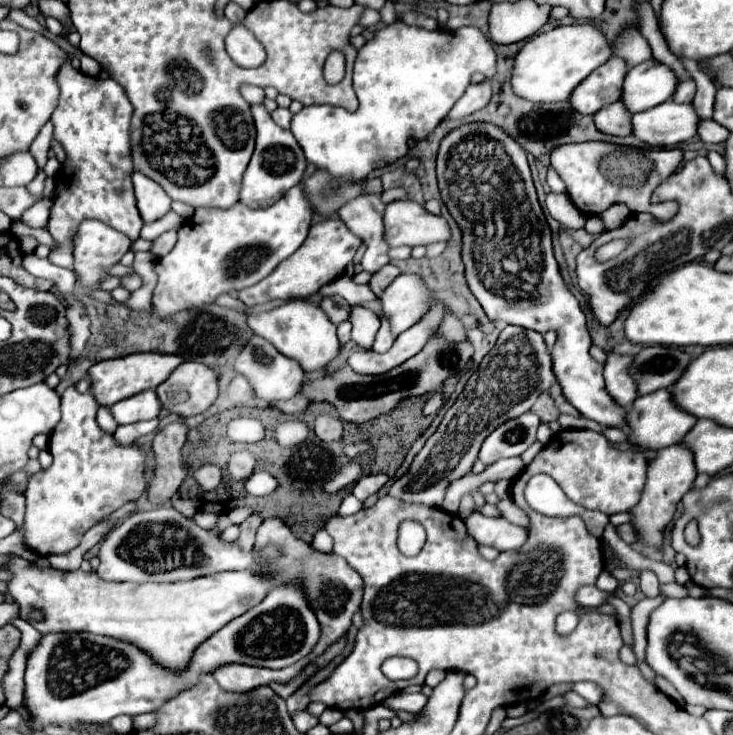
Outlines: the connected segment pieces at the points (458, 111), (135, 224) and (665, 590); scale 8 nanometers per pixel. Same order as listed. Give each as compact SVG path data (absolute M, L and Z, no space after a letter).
M489 81L479 83L479 85L469 85L465 95L453 105L453 109L447 113L445 119L463 119L479 109L483 109L487 105L487 101L491 99L491 85Z
M69 59L57 73L57 85L61 93L51 115L51 123L55 125L53 137L65 149L65 161L53 175L55 189L51 195L47 231L57 245L51 249L47 259L57 267L73 269L71 245L81 221L103 221L133 241L139 239L143 221L135 207L131 183L133 165L129 157L129 121L133 107L125 91L113 79L83 75L71 67Z
M665 583L665 585L659 587L659 591L661 591L665 597L685 597L685 595L687 595L687 591L685 591L681 585L677 585L677 583Z

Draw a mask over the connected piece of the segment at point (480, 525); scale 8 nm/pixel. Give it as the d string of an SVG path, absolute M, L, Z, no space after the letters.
M473 513L469 521L465 519L465 525L469 525L467 531L479 545L489 545L499 551L521 549L521 545L529 539L525 527L513 525L503 517L485 517L481 513Z

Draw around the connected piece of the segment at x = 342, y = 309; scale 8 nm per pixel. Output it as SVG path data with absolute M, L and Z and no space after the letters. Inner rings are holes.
M339 296L323 297L323 301L321 301L321 309L329 317L329 321L335 323L335 325L347 319L346 305L347 302Z

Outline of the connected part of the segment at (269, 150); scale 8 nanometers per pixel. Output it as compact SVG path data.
M251 105L251 111L253 111L253 119L255 119L255 129L257 129L257 141L255 141L255 151L253 151L251 163L243 175L239 201L243 205L255 209L274 203L293 185L297 185L307 167L307 159L305 159L303 151L299 149L295 137L291 135L291 131L281 129L271 119L271 115L265 111L263 105Z

